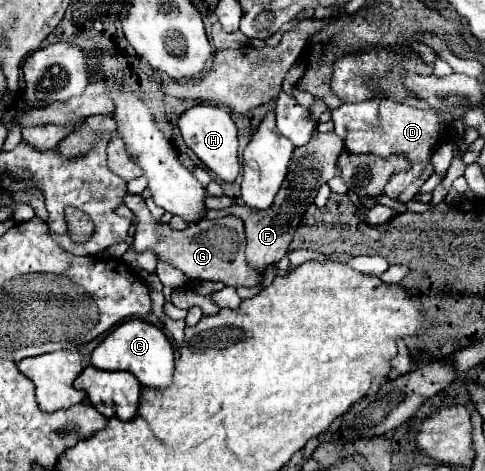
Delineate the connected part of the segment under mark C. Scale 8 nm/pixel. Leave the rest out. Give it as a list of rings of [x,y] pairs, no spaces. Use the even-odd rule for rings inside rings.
[[[129,319],[117,325],[97,345],[97,349],[91,353],[91,365],[105,371],[129,371],[145,387],[165,389],[173,377],[173,347],[159,327],[143,319]]]

